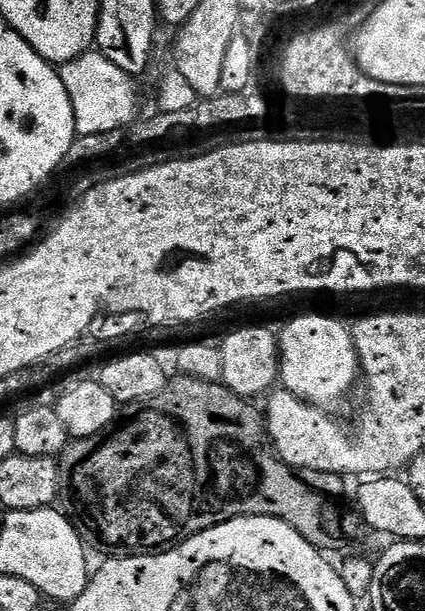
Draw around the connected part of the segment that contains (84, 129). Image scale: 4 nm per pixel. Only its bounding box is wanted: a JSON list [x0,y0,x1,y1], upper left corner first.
[58,49,140,136]

